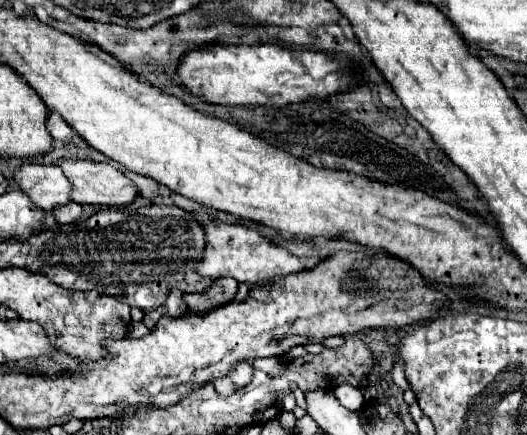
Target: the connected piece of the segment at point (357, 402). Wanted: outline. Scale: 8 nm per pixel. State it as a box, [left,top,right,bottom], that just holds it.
[335,386,365,412]

